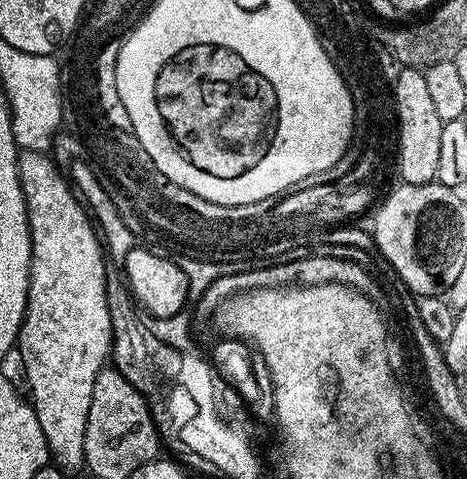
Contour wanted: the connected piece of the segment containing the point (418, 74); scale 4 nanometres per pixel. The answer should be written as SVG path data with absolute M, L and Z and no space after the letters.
M400 69L401 80L398 81L398 102L401 102L403 152L396 160L398 173L405 183L428 184L436 178L436 163L440 160L440 131L444 122L436 113L431 93L425 83L425 72L421 69Z

